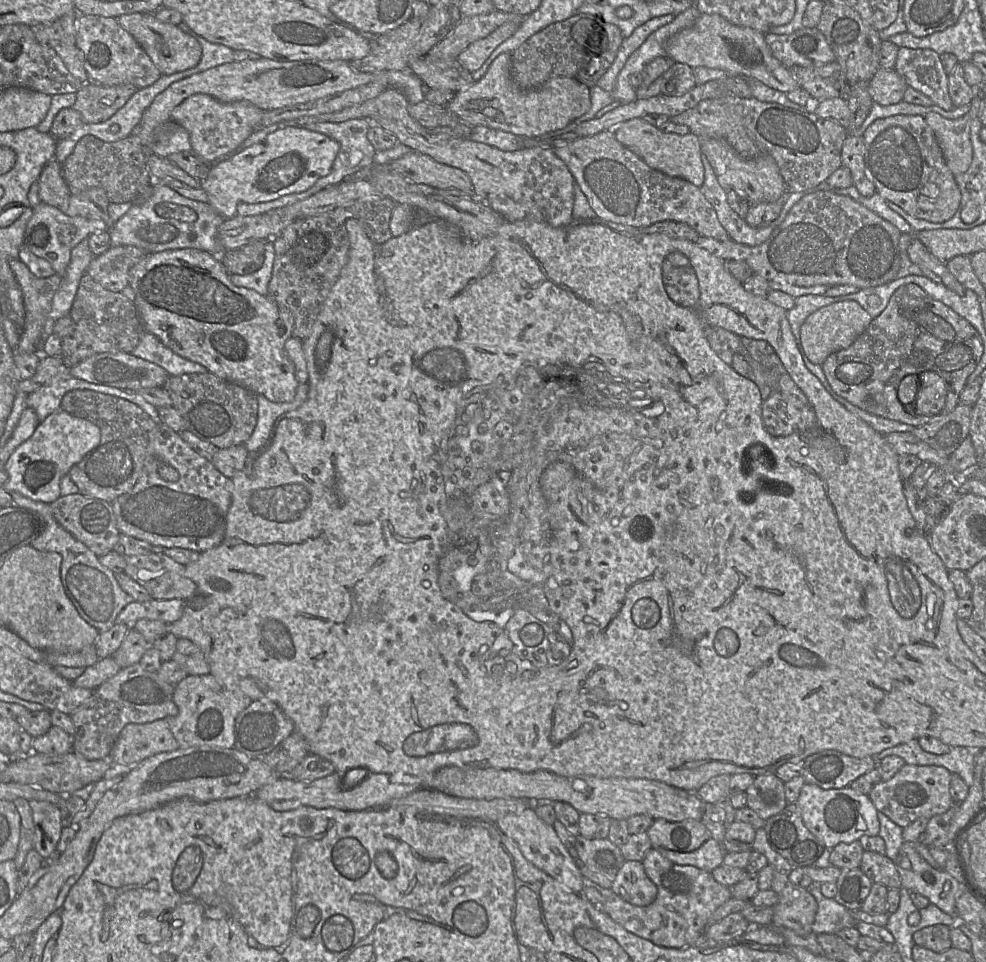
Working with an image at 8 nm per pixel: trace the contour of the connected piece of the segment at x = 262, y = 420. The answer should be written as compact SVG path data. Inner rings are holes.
M299 383L296 389L295 396L292 401L286 403L274 403L269 401L262 394L257 395L258 403L258 418L257 424L249 439L243 444L246 449L256 451L264 446L278 421L278 419L285 413L296 410L308 398L309 384Z

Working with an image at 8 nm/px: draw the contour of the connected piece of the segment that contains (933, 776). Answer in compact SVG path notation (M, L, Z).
M905 764L891 779L876 784L869 793L875 808L901 828L918 818L927 818L945 813L955 802L950 795L951 773L935 765Z

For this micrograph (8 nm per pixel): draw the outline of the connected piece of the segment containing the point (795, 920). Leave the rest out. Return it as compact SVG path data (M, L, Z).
M764 828L756 830L753 850L765 855L768 859L768 864L774 869L774 877L770 889L778 895L778 902L773 906L773 917L769 926L789 928L800 936L813 933L812 926L818 909L817 901L807 889L797 886L790 881L789 875L793 867L771 847Z

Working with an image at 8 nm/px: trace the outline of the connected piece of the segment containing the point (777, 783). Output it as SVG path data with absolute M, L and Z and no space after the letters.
M775 773L756 776L745 792L747 806L765 821L782 812L788 805L785 783Z

